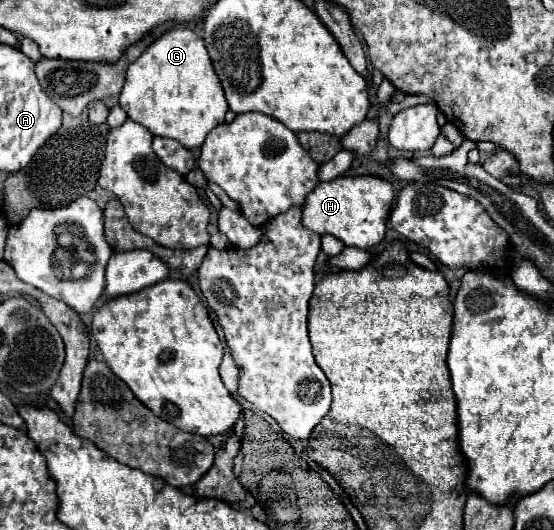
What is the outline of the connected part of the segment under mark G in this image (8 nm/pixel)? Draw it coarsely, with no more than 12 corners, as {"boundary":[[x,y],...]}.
{"boundary":[[168,29],[128,67],[120,107],[202,145],[228,111],[204,39]]}

